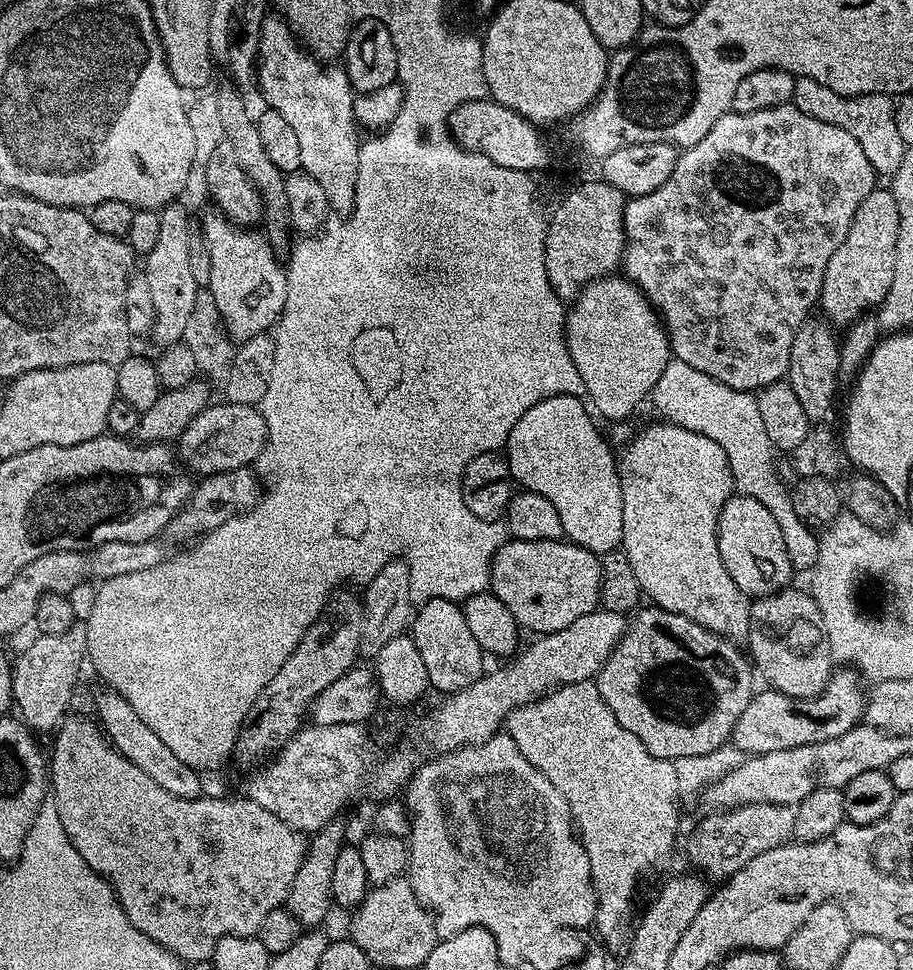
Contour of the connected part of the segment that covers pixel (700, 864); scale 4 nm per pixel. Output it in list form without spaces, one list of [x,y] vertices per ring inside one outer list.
[[[744,804],[740,808],[716,810],[688,836],[688,860],[693,869],[716,882],[742,870],[758,854],[774,850],[793,839],[795,807],[786,804]]]

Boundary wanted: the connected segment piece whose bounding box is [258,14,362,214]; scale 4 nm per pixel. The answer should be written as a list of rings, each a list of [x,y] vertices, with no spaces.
[[[268,14],[260,27],[258,84],[259,80],[268,99],[267,107],[282,114],[298,137],[298,146],[302,149],[301,169],[317,180],[322,190],[326,190],[328,206],[333,213],[351,212],[356,206],[362,140],[356,137],[358,124],[353,117],[354,89],[348,82],[348,73],[340,66],[325,66],[305,51],[287,20]]]

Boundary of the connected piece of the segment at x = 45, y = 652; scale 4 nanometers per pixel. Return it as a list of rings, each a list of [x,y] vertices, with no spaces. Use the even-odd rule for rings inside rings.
[[[83,623],[73,624],[66,634],[37,635],[36,641],[12,664],[12,703],[19,719],[33,733],[51,733],[60,721],[69,715],[68,703],[76,692],[76,679],[80,676],[80,659],[85,659],[88,630]]]

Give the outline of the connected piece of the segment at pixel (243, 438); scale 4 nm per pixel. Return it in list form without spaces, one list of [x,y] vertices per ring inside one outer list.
[[[209,403],[208,407],[202,410],[202,414],[198,414],[198,418],[194,418],[194,422],[190,422],[190,426],[186,426],[186,430],[180,435],[178,441],[178,456],[183,467],[192,474],[200,472],[201,477],[255,465],[258,454],[264,449],[264,443],[268,437],[264,415],[260,413],[259,407],[251,404],[216,403]]]

